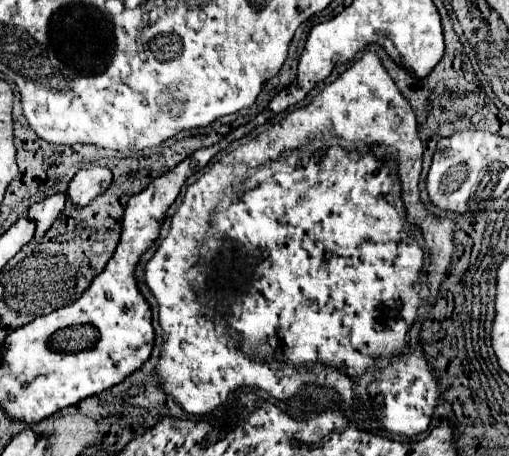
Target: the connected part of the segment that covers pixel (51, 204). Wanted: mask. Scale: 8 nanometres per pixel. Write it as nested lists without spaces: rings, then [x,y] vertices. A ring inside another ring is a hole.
[[[63,193],[49,195],[47,199],[33,203],[29,207],[29,219],[33,219],[37,223],[35,239],[41,239],[45,235],[45,231],[53,225],[53,221],[59,217],[63,207],[65,207],[65,195]]]

